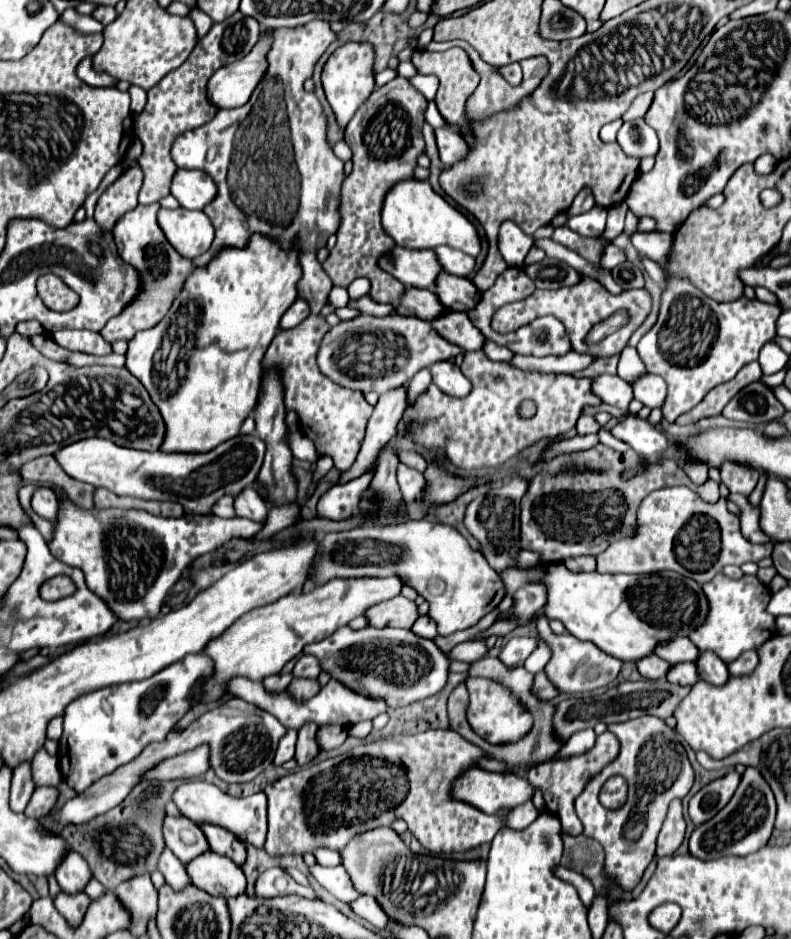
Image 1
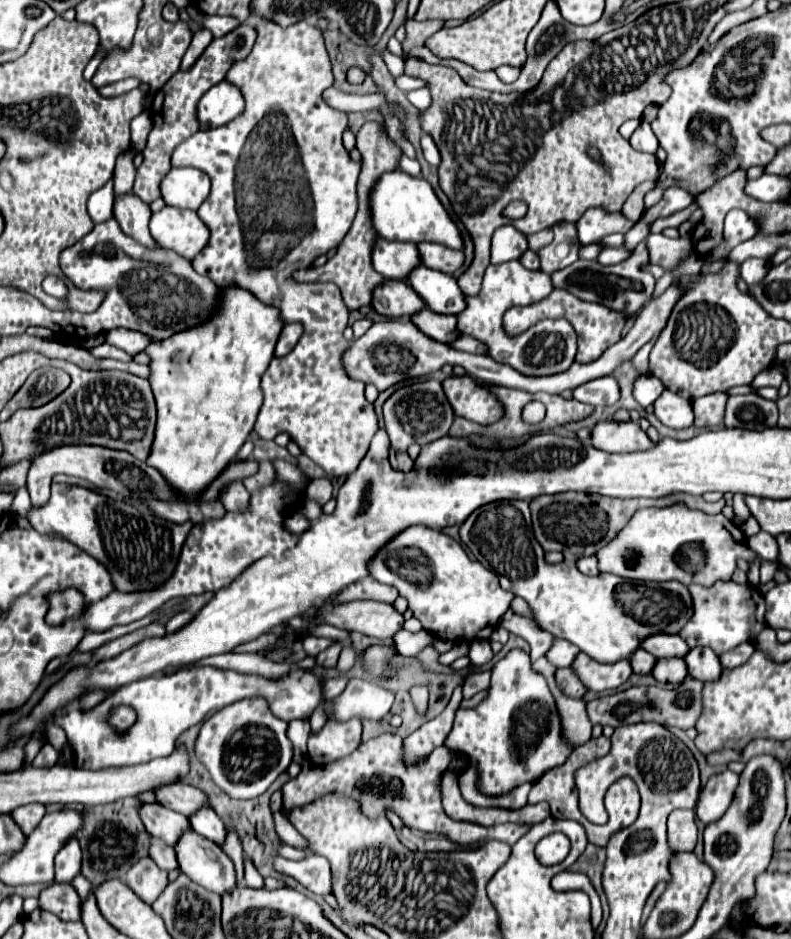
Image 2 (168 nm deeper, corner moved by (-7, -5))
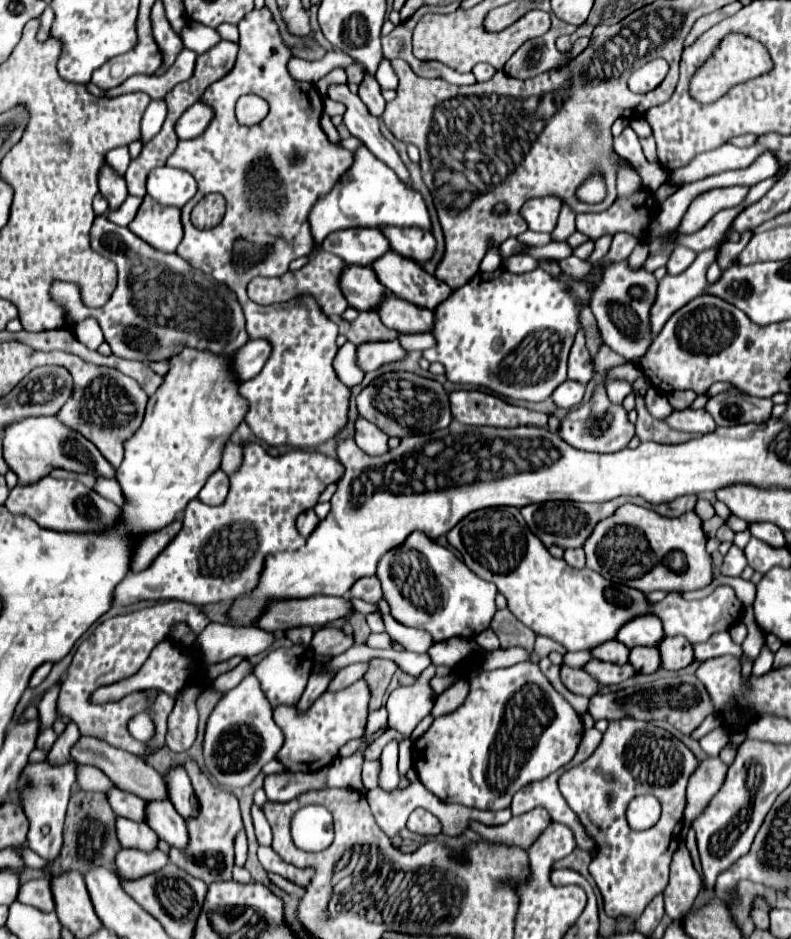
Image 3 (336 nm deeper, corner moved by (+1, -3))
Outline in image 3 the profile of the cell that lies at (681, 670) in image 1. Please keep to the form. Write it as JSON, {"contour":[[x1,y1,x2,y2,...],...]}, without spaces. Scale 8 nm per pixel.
{"contour":[[632,647,628,661,638,673,654,673,656,669,660,669,656,647]]}

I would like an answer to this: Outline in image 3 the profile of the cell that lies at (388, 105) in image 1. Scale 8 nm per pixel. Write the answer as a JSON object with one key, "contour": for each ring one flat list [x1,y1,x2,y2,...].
{"contour":[[320,251,314,259,310,259,308,265,304,265,298,271,288,271,286,275,282,275,280,279,252,279,248,283,248,297,258,303,258,305,274,305,274,303,284,303,290,301,294,297,300,295,312,295,316,299,316,303,320,305,320,311,328,317,336,317,342,315,342,311,348,307,346,299,342,297,342,291,338,287,338,275,342,271,346,263,342,263,342,259,338,259,336,255,330,255,326,251]]}

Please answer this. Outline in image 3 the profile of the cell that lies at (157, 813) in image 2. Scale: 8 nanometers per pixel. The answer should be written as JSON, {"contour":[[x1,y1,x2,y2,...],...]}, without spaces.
{"contour":[[112,787,108,793,108,803,110,807,114,809,114,813,118,817,126,817,126,819,134,819,134,821,144,821,144,807,146,807,146,801,132,795,132,793,126,793,126,791,120,791,116,787]]}

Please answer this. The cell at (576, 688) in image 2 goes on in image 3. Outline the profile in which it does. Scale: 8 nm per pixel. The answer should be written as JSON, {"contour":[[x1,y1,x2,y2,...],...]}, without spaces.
{"contour":[[564,665,562,671,560,671,560,675,562,675,564,685,566,685,572,693,576,693,576,695,592,697,592,695,596,695,598,689,600,689,600,683,598,683,594,677,590,677,584,669,572,669,572,667]]}

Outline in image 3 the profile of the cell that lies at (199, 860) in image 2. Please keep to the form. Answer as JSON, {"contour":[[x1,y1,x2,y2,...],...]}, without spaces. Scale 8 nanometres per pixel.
{"contour":[[148,801,146,803,146,825,172,847,186,847,188,833,186,821,174,811,172,803,162,801]]}

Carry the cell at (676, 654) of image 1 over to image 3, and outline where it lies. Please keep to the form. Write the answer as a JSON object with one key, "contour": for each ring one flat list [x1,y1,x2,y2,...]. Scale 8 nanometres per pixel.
{"contour":[[636,615,634,619,626,621,620,629,616,639,624,643,628,649,636,645,648,645,656,647,658,639,662,639,662,623,658,623,658,617,654,615]]}

